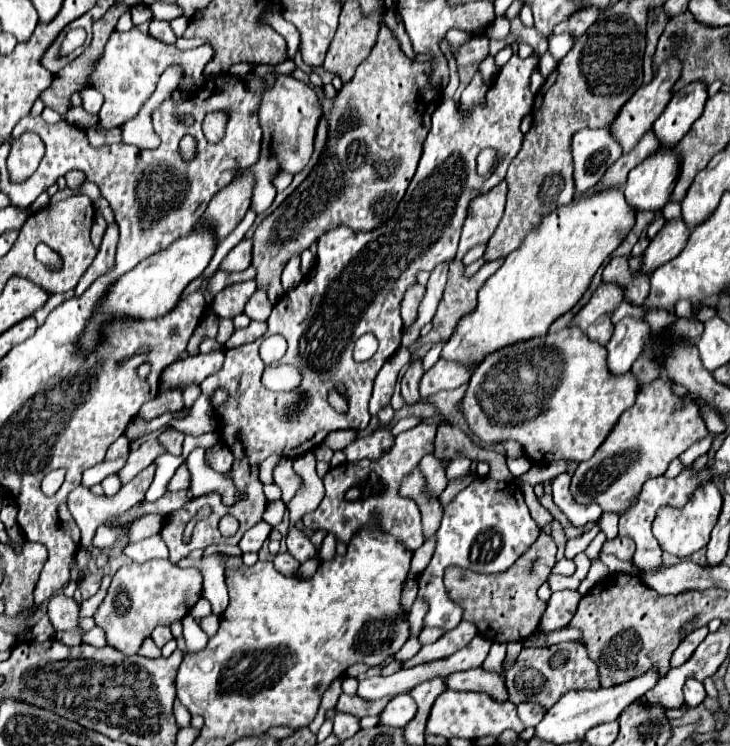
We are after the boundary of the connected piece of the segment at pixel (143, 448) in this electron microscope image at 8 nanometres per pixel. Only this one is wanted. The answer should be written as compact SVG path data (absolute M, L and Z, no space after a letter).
M146 439L144 443L140 443L140 447L130 451L128 463L118 473L120 481L128 483L130 479L134 479L142 469L146 469L150 463L154 463L154 459L160 457L162 453L166 453L166 449L156 439Z

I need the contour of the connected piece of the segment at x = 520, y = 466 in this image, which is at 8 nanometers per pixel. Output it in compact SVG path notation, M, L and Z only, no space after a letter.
M524 456L518 458L506 457L506 461L513 476L520 476L526 473L531 467L531 462Z

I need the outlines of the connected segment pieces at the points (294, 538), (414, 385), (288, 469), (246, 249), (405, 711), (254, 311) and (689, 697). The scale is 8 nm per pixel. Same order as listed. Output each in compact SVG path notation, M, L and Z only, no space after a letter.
M290 525L290 529L288 529L286 545L288 545L288 553L292 557L296 557L300 563L304 563L304 561L308 561L312 557L318 557L316 547L310 543L310 539L304 535L304 531L300 531L294 525Z
M414 361L412 365L410 365L410 369L406 371L406 375L404 375L404 379L402 379L402 399L404 399L404 403L406 405L414 405L414 403L418 403L420 401L420 395L418 395L418 383L420 383L420 379L422 379L422 361Z
M282 457L282 459L278 461L278 465L274 467L274 483L280 487L280 491L282 491L282 501L284 501L284 503L288 503L288 501L294 497L294 493L298 491L298 487L302 485L302 481L300 481L300 477L294 473L292 461L290 461L288 457Z
M244 239L224 257L224 261L220 263L220 269L228 273L244 271L250 267L250 261L252 261L252 241Z
M402 693L396 695L380 713L380 723L388 727L406 727L406 723L410 723L414 715L416 715L414 699L408 693Z
M258 289L246 303L244 315L248 315L254 321L266 321L270 317L270 311L272 311L272 303L268 299L266 289Z
M690 679L686 683L686 687L684 687L684 703L686 703L686 707L698 707L704 699L706 699L706 691L704 691L702 681Z

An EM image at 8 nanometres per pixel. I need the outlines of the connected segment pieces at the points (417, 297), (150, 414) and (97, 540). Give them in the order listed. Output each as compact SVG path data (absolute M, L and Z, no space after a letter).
M414 285L406 291L404 299L402 299L402 321L404 321L404 327L410 327L414 321L416 321L416 309L420 305L424 297L424 289L420 285Z
M160 391L154 399L150 399L148 403L142 405L138 415L142 419L154 419L164 413L176 413L180 409L184 409L182 391Z
M102 525L102 527L98 527L98 531L96 531L94 539L92 539L92 545L94 547L100 547L100 549L110 547L120 531L122 531L122 527L104 527Z

